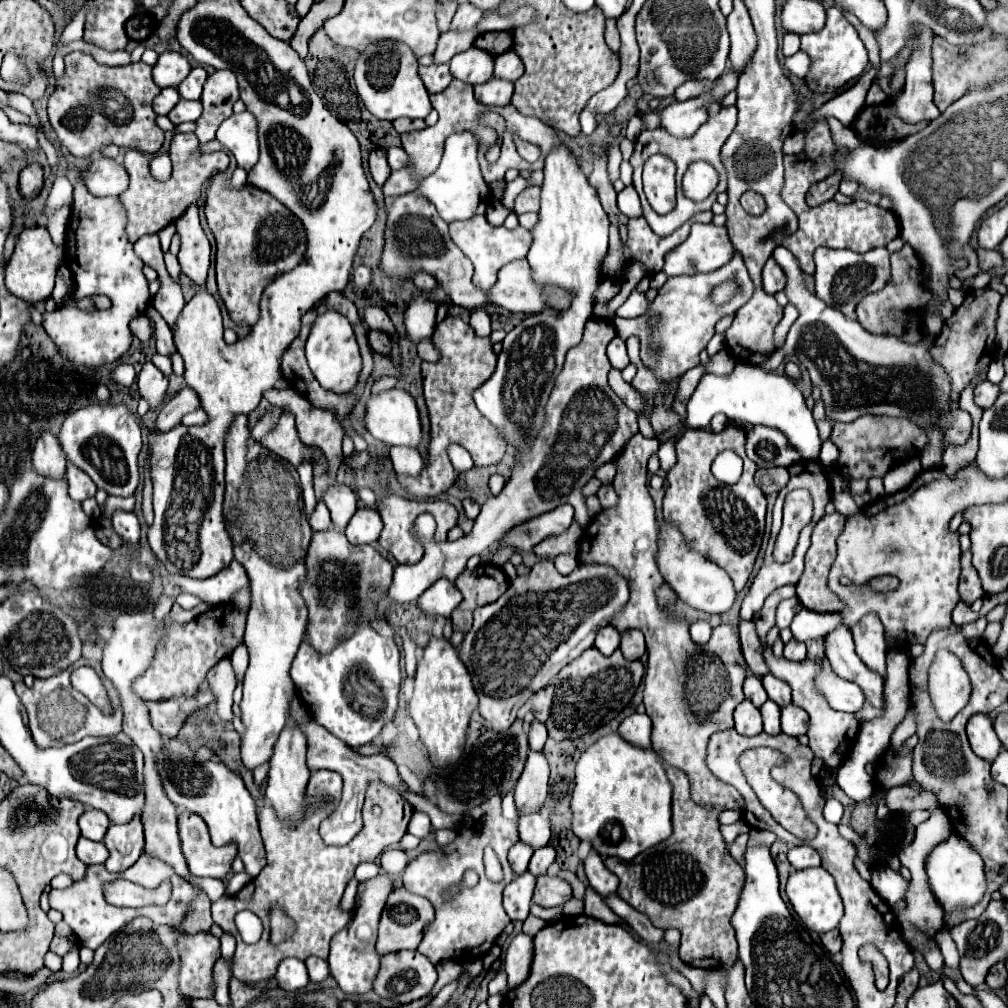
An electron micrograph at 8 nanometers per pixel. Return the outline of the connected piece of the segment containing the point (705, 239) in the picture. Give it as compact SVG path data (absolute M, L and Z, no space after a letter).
M692 224L690 236L664 256L662 272L668 278L714 272L730 262L734 248L724 226Z

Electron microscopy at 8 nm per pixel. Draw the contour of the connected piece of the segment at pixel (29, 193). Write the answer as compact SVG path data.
M30 164L26 166L22 172L20 172L20 182L18 182L18 188L20 188L20 194L24 200L34 200L40 190L42 190L42 180L44 180L44 172L42 172L42 166L40 164Z

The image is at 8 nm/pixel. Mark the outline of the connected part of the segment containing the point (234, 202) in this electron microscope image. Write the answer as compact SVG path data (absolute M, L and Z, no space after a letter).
M228 168L226 172L216 172L208 184L206 190L206 204L204 204L204 212L206 212L206 220L208 226L216 238L216 280L218 280L218 294L222 298L222 302L228 308L228 314L234 322L242 322L242 326L252 326L256 324L258 316L260 316L260 294L262 290L282 272L292 270L294 266L298 266L302 262L302 256L306 252L306 234L304 228L300 224L300 220L278 200L274 200L270 194L266 194L260 188L254 186L244 186L240 190L230 190L226 188L226 180L232 174L232 170Z

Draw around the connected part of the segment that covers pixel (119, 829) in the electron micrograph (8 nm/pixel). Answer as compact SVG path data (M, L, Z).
M140 818L122 826L112 824L104 836L104 844L110 852L104 866L110 872L120 872L130 868L144 852L144 828Z

